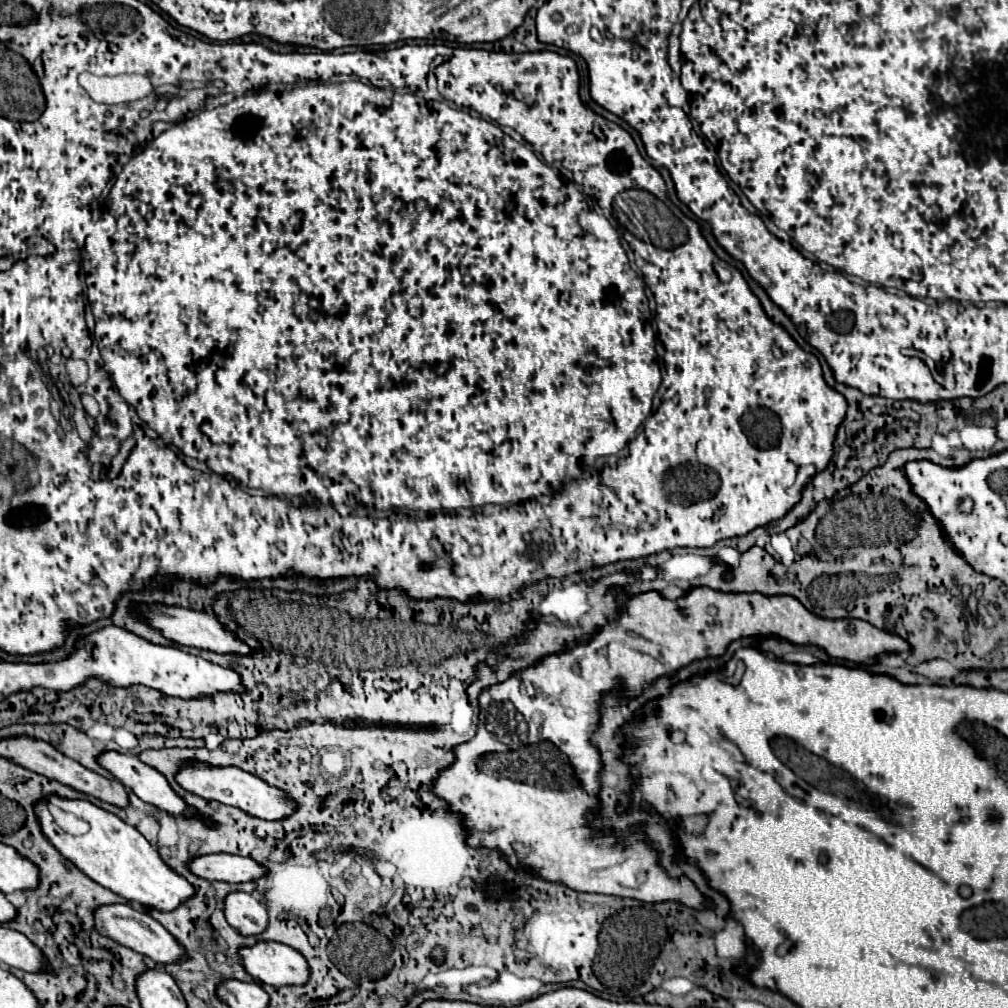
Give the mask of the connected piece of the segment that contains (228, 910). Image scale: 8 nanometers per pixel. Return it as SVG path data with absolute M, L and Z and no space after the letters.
M231 892L223 900L227 922L245 936L259 934L267 926L267 910L263 904L245 892Z

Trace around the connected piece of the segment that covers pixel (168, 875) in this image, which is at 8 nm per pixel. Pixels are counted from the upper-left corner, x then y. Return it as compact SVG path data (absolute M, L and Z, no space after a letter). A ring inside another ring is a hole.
M49 794L47 798L41 798L33 804L35 818L41 826L43 836L57 848L61 856L65 856L69 862L73 862L83 874L87 874L91 880L97 884L113 890L115 894L123 896L125 900L139 902L143 906L151 906L157 910L175 910L179 902L191 898L195 892L193 886L173 870L165 866L165 862L159 858L157 850L151 848L151 844L127 822L117 818L115 814L87 802L87 800L71 800L71 798L61 798L57 794ZM51 810L63 810L73 816L79 816L89 824L89 832L81 836L73 836L65 832L53 818Z

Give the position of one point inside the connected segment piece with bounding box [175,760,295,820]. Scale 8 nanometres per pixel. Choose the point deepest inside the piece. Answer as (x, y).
(229, 785)

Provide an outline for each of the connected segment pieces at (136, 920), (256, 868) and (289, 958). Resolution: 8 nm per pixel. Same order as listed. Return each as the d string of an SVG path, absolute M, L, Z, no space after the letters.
M105 904L105 906L97 906L93 910L93 922L99 934L139 952L145 954L149 958L153 958L159 964L167 964L167 962L175 962L179 958L185 956L185 950L175 942L175 938L155 920L151 918L147 912L143 910L135 910L129 904Z
M207 854L195 856L187 862L191 874L205 880L223 880L223 882L249 882L261 878L267 870L251 858L233 856L233 854Z
M255 942L253 946L241 946L239 948L239 960L247 974L251 974L257 982L271 984L271 986L287 986L287 984L303 984L309 978L309 966L307 960L289 946L283 946L279 942Z

